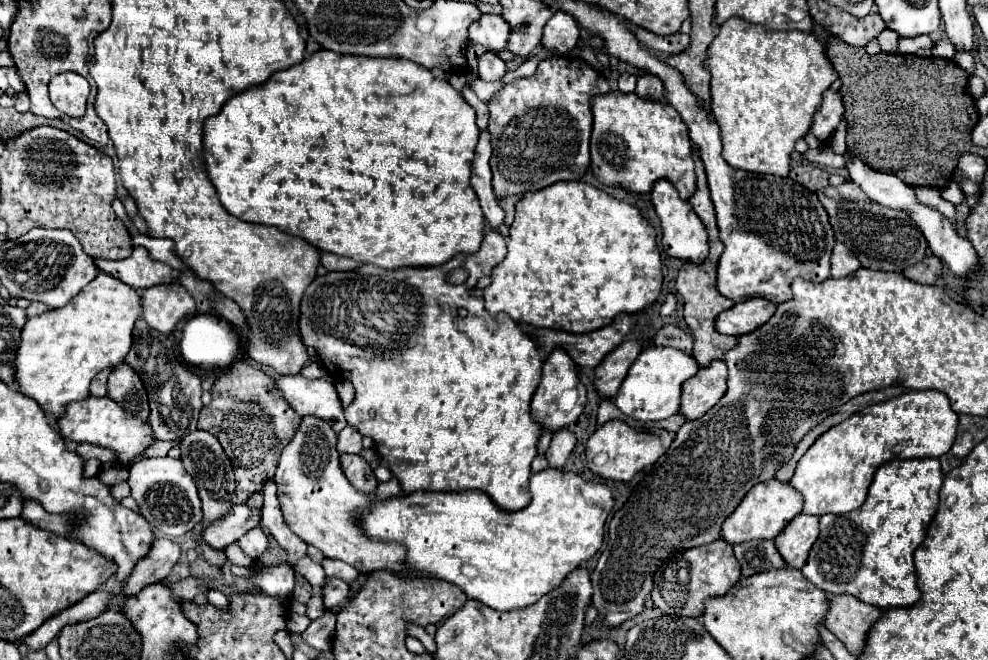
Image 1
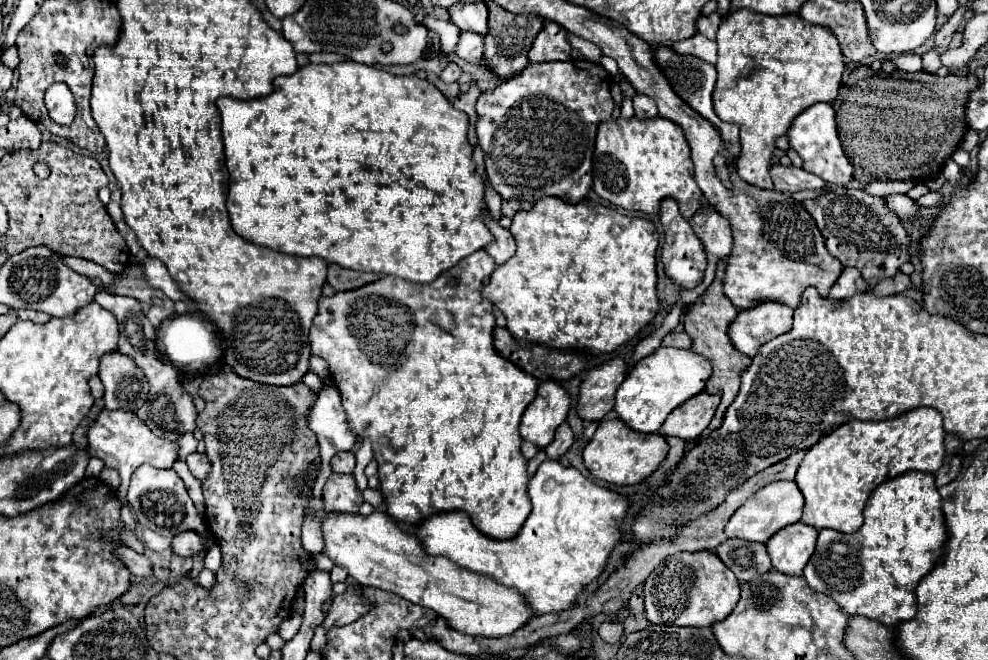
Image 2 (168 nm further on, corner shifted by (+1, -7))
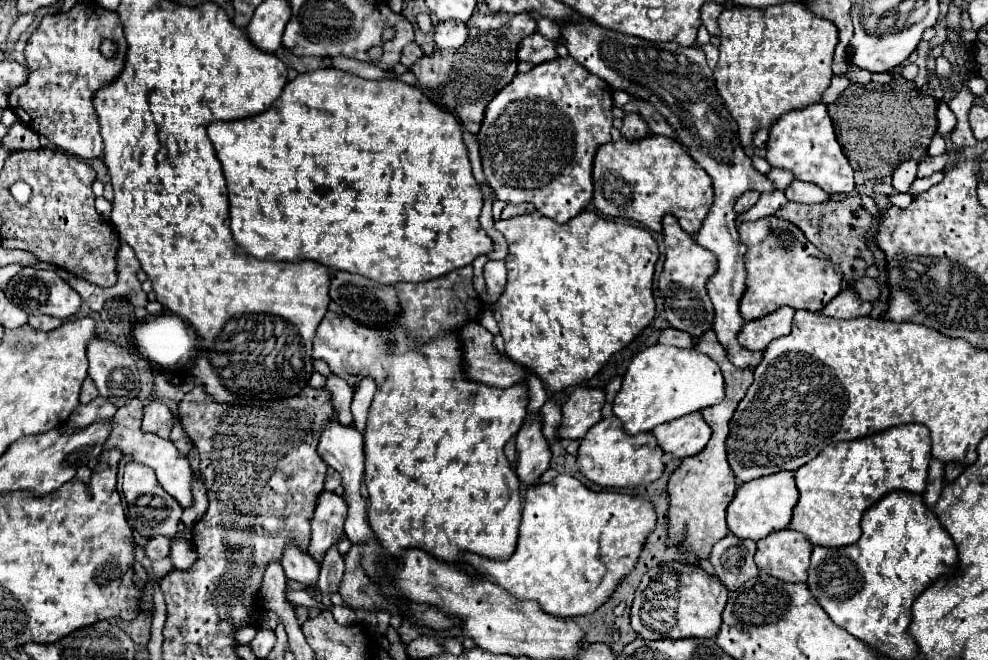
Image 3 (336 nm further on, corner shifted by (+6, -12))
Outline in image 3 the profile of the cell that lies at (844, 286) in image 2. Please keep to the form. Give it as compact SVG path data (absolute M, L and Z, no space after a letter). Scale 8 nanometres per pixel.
M844 288L842 294L838 294L832 302L828 302L828 306L824 306L820 314L830 318L840 318L840 320L850 320L858 316L868 316L870 310L872 310L872 304L860 302L856 294L852 294L852 288Z

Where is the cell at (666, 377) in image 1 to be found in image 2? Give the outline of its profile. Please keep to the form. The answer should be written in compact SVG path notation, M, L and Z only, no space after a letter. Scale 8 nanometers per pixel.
M659 347L627 373L615 395L615 411L631 429L639 433L657 433L675 407L705 389L709 373L711 365L705 357L675 347Z

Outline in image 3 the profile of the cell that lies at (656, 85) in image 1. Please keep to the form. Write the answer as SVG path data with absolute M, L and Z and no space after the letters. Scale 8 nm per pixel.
M628 114L624 116L624 126L620 132L622 132L622 138L626 140L640 140L648 134L648 126L638 114Z

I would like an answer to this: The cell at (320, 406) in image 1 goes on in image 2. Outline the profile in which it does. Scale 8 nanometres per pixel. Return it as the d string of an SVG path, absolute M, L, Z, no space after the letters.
M323 385L315 393L315 403L309 407L307 425L317 435L321 449L321 463L329 469L329 461L339 451L353 451L357 437L347 429L345 411L341 405L339 389L333 385Z

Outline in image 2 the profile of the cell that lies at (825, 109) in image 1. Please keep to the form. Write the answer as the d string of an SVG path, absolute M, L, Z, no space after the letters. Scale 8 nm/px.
M815 103L809 109L805 109L797 121L793 121L789 133L789 145L791 149L795 149L801 159L803 159L803 167L809 173L819 175L821 179L825 179L831 185L847 185L853 179L853 167L849 165L841 141L837 137L837 123L835 123L835 109L831 107L831 103Z

